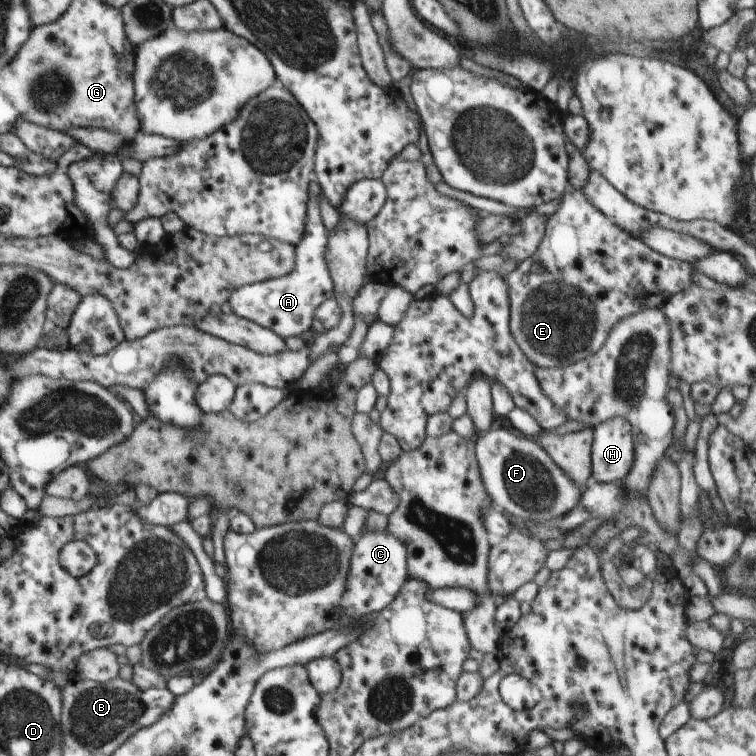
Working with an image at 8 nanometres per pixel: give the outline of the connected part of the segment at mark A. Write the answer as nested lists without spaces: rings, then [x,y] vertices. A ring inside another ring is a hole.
[[[313,178],[309,184],[309,201],[307,202],[304,236],[295,248],[294,270],[280,278],[268,279],[267,281],[240,287],[232,291],[226,301],[236,316],[273,330],[283,339],[298,337],[310,330],[312,319],[315,317],[315,310],[325,300],[332,299],[334,296],[333,280],[324,258],[328,230],[324,226],[320,212],[320,195],[322,195],[321,188]]]

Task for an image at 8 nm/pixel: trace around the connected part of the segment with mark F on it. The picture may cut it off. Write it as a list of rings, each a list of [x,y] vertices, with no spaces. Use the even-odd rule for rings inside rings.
[[[506,428],[491,430],[475,442],[481,477],[494,506],[532,523],[548,523],[570,512],[579,502],[586,485],[577,485],[550,458],[536,439]]]

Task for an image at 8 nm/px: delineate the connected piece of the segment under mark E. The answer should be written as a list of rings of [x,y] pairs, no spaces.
[[[568,189],[563,202],[550,215],[544,238],[535,253],[504,278],[509,288],[509,329],[514,340],[537,367],[570,366],[598,352],[609,332],[624,318],[644,309],[660,308],[674,293],[694,286],[692,265],[648,248],[598,210],[581,190]]]

